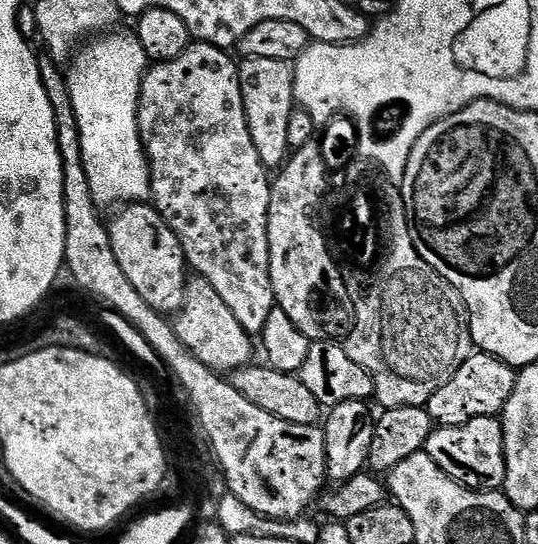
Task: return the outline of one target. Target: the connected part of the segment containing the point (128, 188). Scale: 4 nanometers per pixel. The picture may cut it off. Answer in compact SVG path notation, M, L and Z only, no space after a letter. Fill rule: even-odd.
M129 33L129 34L115 34L115 35L113 35L113 36L112 36L112 37L111 37L111 38L105 38L105 39L104 39L104 38L105 38L105 37L102 37L102 38L101 38L101 39L98 39L98 40L95 40L95 41L92 41L92 42L95 42L95 43L93 43L93 44L92 44L92 45L91 45L91 46L90 46L90 47L89 47L89 48L88 48L88 49L87 49L87 50L86 50L86 51L85 51L85 52L84 52L84 53L83 53L83 54L82 54L82 55L81 55L81 56L80 56L80 58L79 58L79 60L78 60L78 61L77 61L77 62L76 62L76 60L75 60L75 61L74 61L74 62L73 62L73 63L72 63L72 66L73 66L73 65L74 65L74 66L73 66L73 68L72 68L72 69L71 69L71 67L70 67L70 68L69 68L69 69L68 69L68 72L67 72L67 77L68 77L68 79L69 79L69 91L70 91L70 92L71 92L71 104L72 104L72 105L73 105L73 107L74 107L74 108L75 108L75 120L79 120L79 140L80 140L80 141L81 141L81 155L82 155L82 156L83 156L83 168L84 168L84 169L85 169L85 171L86 171L86 172L87 172L87 184L91 184L91 192L92 192L92 193L93 193L93 199L94 199L94 200L95 200L95 201L97 201L97 205L98 205L98 207L101 207L101 208L105 208L105 206L109 206L109 205L111 205L111 204L112 204L112 202L121 202L121 203L120 203L120 204L137 204L137 203L140 203L140 202L141 202L141 201L142 201L142 200L145 200L145 199L148 199L148 198L149 198L149 197L150 197L150 192L149 192L149 162L148 162L148 161L146 161L146 159L145 159L145 158L144 158L144 157L143 157L143 156L141 156L141 157L138 157L138 155L140 155L140 154L141 154L141 153L142 153L142 149L141 149L141 133L140 133L140 132L139 132L139 128L138 128L138 127L137 127L137 105L138 105L138 104L139 104L139 96L140 96L140 95L141 95L141 82L142 82L142 81L143 81L143 79L145 79L145 72L146 72L146 69L147 69L147 67L148 67L148 66L149 66L149 65L150 65L150 60L149 60L149 57L148 57L148 56L146 56L146 55L145 55L145 53L144 53L144 52L143 52L143 44L139 44L139 40L138 40L138 39L137 39L137 38L136 38L136 37L135 37L135 36L134 36L134 35L133 35L133 34L132 34L132 33ZM136 154L137 154L137 157L138 157L138 162L137 162L137 170L133 170L133 166L132 166L132 164L131 164L131 163L129 163L129 162L128 162L128 160L127 160L127 159L125 159L125 158L133 158L133 157L135 157L135 156L136 156Z

